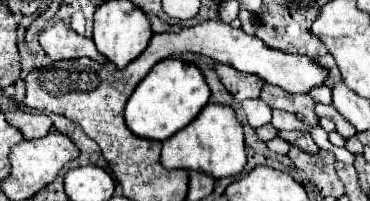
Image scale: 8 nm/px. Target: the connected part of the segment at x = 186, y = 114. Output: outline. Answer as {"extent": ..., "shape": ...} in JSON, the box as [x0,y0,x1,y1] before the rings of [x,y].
{"extent":[125,57,209,141],"shape":[[[169,57],[165,61],[159,61],[133,91],[125,105],[125,123],[131,133],[143,139],[165,141],[183,127],[187,127],[207,105],[207,101],[209,87],[201,71],[195,65],[185,65],[183,61]]]}

